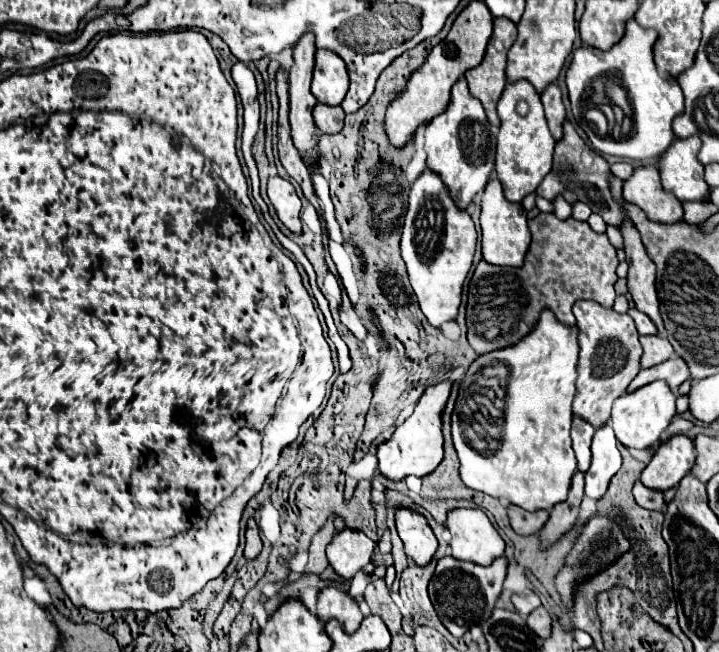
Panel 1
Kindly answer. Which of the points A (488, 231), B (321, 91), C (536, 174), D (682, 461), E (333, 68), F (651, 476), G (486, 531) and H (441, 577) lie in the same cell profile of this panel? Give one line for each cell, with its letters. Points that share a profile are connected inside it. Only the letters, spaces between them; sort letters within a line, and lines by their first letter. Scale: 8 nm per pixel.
A
B E
C
D F
G
H

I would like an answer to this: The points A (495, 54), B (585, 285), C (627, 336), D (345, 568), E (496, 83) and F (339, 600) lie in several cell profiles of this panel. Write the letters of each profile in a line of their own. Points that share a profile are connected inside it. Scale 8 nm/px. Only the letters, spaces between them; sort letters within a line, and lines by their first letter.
A E
B
C
D
F

